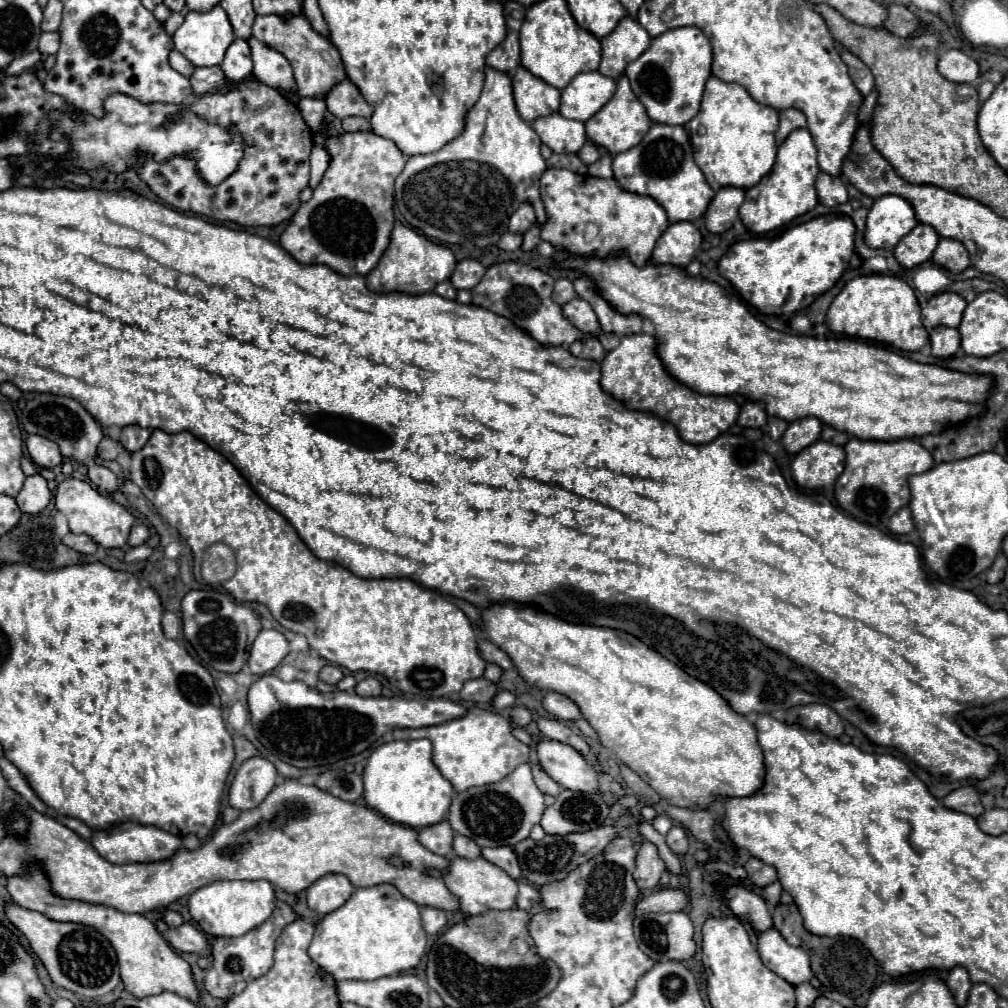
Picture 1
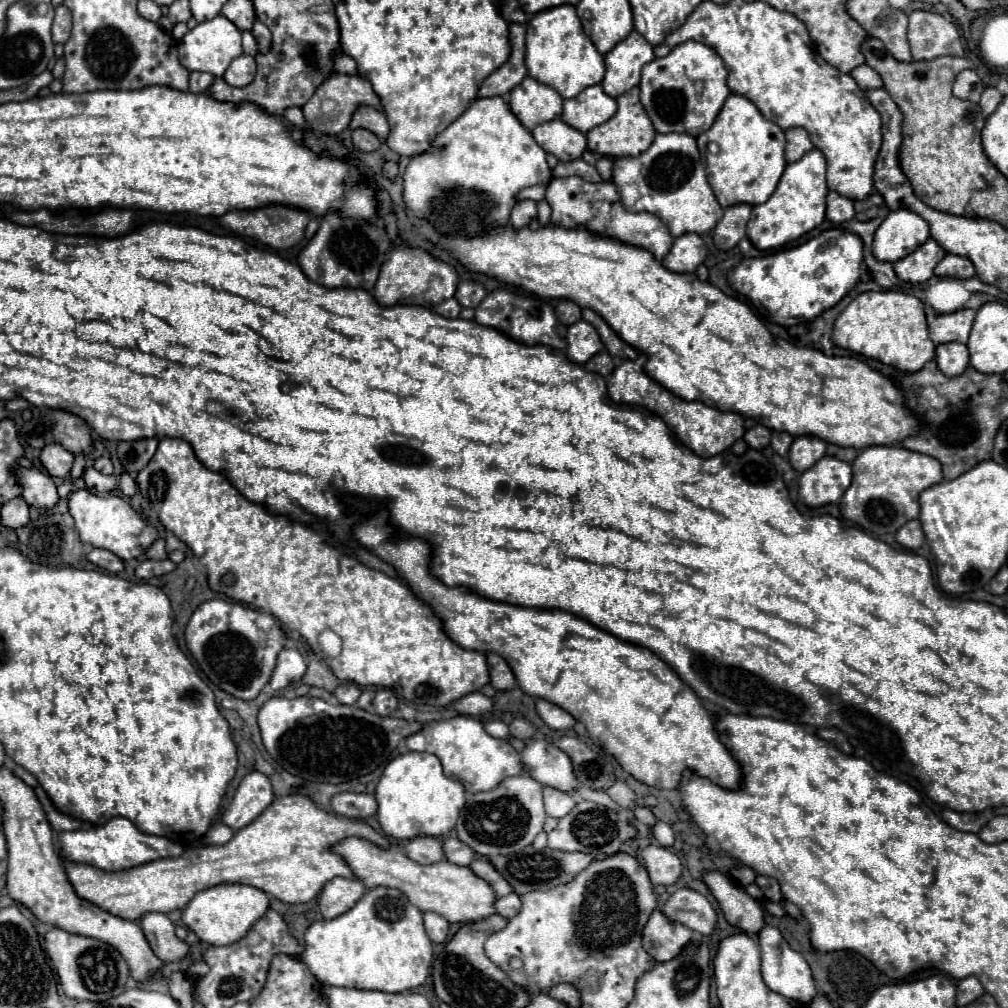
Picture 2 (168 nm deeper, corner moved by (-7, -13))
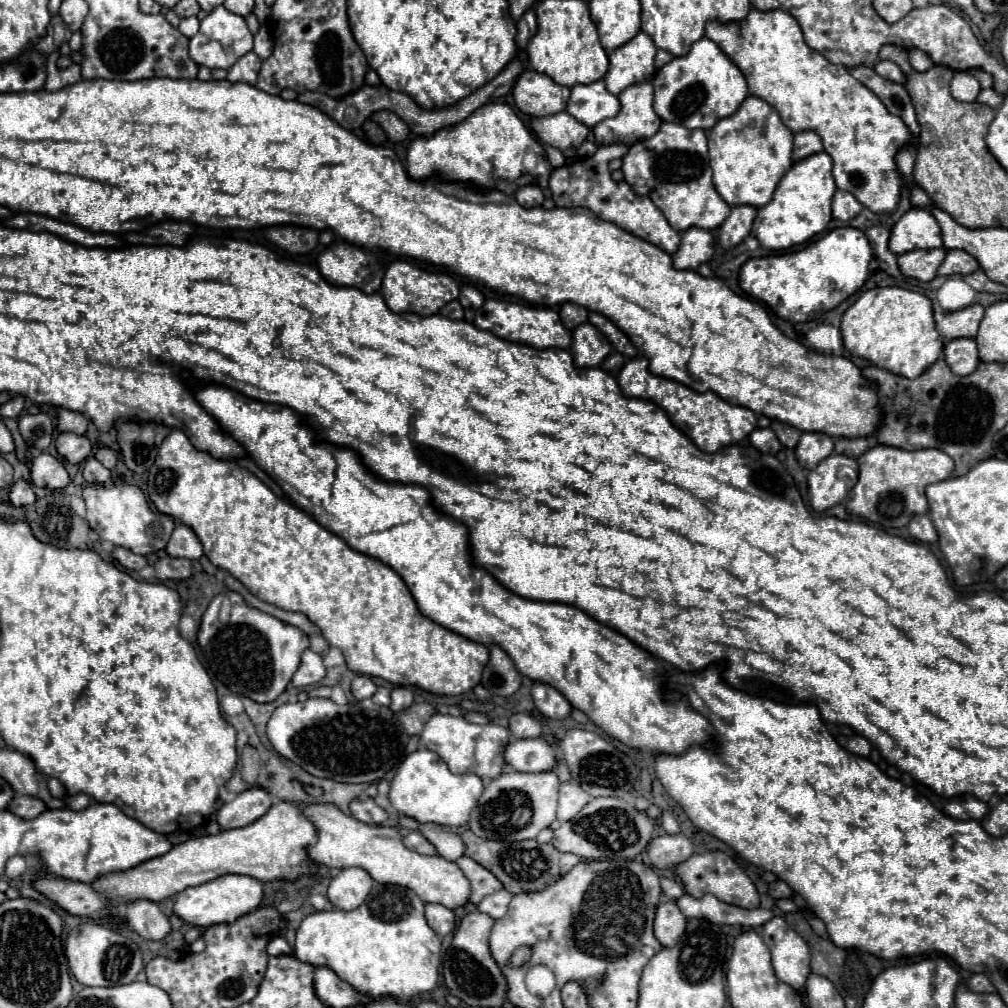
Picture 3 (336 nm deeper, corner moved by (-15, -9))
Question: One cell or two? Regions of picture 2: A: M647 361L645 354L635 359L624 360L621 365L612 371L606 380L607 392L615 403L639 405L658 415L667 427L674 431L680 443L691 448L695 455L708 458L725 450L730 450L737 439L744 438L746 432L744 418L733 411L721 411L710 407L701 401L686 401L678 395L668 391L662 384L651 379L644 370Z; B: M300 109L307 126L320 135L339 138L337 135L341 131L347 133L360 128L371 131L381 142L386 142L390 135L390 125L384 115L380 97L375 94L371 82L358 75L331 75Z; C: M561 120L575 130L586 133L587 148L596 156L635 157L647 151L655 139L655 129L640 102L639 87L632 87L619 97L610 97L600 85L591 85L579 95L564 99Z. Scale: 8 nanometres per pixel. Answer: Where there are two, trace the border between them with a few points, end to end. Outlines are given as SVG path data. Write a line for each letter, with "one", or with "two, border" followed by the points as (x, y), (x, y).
A: one
B: two, border (383, 112), (368, 104), (361, 104), (351, 115), (347, 127), (348, 130)
C: two, border (616, 98), (615, 112), (601, 124), (593, 126), (586, 134)

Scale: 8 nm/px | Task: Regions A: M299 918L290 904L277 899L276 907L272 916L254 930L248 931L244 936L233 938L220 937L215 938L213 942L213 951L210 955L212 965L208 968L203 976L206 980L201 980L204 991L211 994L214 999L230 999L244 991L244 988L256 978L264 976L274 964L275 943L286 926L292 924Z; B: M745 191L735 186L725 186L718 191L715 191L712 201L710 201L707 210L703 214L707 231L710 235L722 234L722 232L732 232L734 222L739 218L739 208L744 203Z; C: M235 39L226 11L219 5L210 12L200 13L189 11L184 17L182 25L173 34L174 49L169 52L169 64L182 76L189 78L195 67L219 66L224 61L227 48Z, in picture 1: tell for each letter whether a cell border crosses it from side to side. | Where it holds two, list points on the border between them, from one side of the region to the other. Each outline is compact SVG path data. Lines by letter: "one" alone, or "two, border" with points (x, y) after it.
A: one
B: one
C: two, border (174, 49), (177, 49), (195, 66)

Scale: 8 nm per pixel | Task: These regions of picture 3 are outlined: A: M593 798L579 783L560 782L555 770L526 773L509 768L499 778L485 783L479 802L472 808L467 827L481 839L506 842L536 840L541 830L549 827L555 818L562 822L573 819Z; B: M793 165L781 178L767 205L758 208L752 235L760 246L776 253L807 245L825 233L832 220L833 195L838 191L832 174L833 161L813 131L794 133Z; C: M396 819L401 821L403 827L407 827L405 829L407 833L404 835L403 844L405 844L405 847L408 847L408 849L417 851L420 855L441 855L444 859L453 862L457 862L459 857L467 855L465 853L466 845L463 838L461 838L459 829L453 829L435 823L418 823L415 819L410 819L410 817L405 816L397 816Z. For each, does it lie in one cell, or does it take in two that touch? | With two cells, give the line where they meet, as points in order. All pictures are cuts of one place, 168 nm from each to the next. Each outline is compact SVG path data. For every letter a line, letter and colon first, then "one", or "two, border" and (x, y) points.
A: two, border (560, 782), (557, 792), (556, 817)
B: two, border (823, 150), (808, 154), (794, 162)
C: two, border (407, 831), (410, 829), (418, 830), (431, 843), (438, 854)

